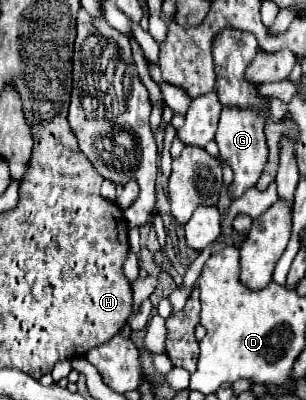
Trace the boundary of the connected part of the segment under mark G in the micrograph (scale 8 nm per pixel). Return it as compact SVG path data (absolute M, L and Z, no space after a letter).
M269 99L267 101L267 111L261 107L251 107L251 109L241 109L241 107L225 107L221 111L219 119L219 129L215 133L215 143L219 147L219 155L225 159L225 163L233 169L235 179L233 185L229 187L229 197L237 199L241 197L247 189L255 187L257 179L261 177L261 171L267 163L267 143L265 143L265 125L267 121L281 121L287 115L287 103L281 99Z

